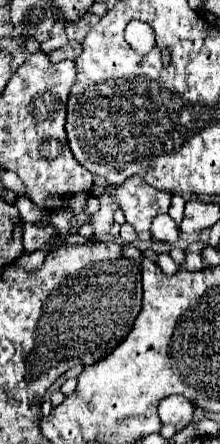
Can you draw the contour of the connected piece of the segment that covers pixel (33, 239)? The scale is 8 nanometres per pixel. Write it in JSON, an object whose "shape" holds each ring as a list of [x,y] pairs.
{"shape":[[[24,223],[24,249],[26,253],[32,253],[46,245],[58,231],[54,227],[38,227],[34,223]]]}

